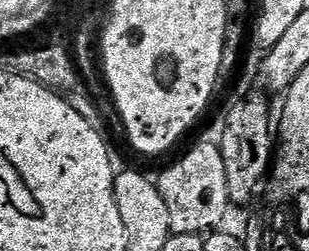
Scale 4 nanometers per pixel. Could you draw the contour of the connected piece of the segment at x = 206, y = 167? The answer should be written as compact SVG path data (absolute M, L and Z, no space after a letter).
M214 142L199 143L184 159L157 175L159 192L169 209L169 225L177 235L203 235L224 226L223 218L231 203L225 166Z

